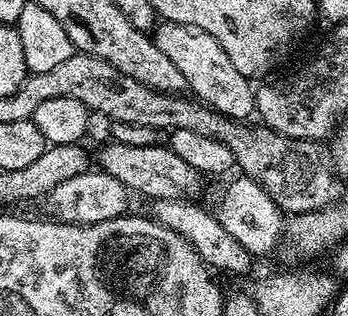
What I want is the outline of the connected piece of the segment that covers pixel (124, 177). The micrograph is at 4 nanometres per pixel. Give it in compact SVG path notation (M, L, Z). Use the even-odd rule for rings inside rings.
M109 141L99 148L100 163L99 170L105 172L110 177L122 181L129 192L145 195L148 201L156 199L185 199L191 200L200 191L202 176L178 153L174 153L167 145L126 145L115 141Z

